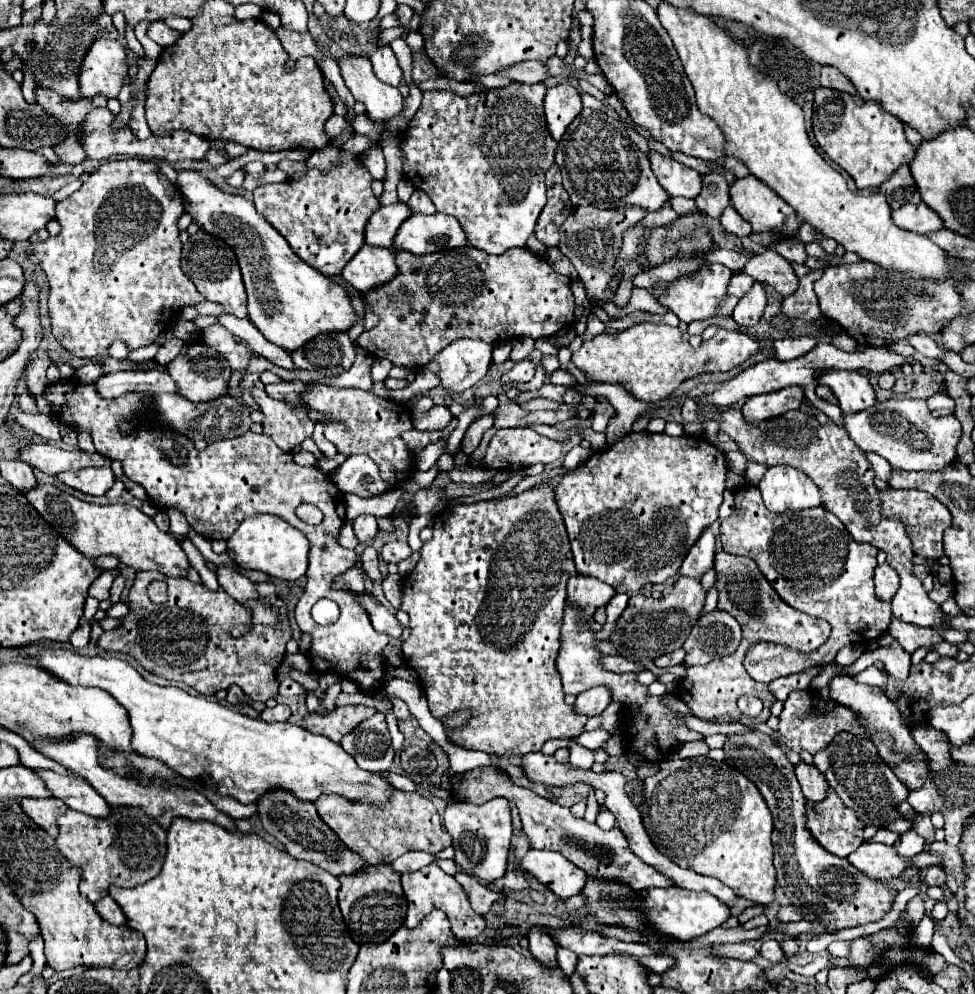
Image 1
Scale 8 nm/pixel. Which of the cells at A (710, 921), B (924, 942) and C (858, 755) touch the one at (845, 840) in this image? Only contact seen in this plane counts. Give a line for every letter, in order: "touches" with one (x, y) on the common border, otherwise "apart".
A: apart
B: apart
C: touches (847, 806)

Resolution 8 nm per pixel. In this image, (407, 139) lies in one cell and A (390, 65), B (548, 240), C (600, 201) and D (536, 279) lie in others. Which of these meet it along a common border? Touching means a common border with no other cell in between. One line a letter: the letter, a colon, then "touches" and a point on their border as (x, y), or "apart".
A: apart
B: touches (546, 198)
C: touches (555, 151)
D: touches (495, 254)

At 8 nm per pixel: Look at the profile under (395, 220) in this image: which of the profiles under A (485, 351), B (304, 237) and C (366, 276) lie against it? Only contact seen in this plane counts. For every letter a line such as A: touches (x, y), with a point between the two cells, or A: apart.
A: apart
B: touches (367, 222)
C: touches (377, 246)

